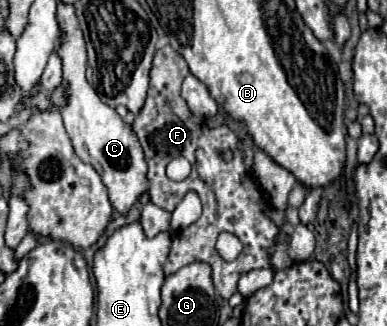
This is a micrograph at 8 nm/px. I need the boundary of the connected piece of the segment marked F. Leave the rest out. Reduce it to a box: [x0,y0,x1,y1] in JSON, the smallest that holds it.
[132,45,280,299]

